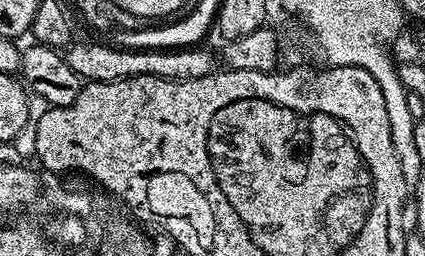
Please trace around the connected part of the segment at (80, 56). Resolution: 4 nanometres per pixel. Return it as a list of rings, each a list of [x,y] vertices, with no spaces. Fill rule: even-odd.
[[[74,41],[72,45],[64,51],[67,64],[71,64],[71,68],[75,68],[75,72],[85,82],[114,82],[115,80],[123,80],[124,78],[134,78],[135,76],[155,76],[156,78],[162,78],[163,80],[171,80],[172,82],[182,82],[183,80],[199,80],[203,76],[214,73],[215,65],[213,66],[213,58],[215,62],[215,54],[209,50],[199,50],[201,48],[182,48],[182,49],[156,49],[156,50],[124,50],[118,46],[112,44],[106,44],[104,46],[101,42],[77,42]]]

